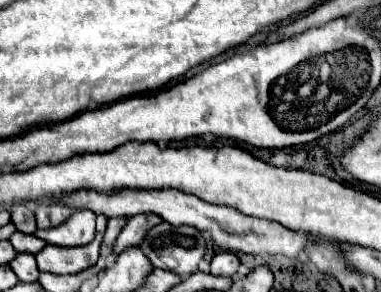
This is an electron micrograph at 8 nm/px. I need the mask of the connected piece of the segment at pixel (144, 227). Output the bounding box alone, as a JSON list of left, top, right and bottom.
[113,213,163,255]

